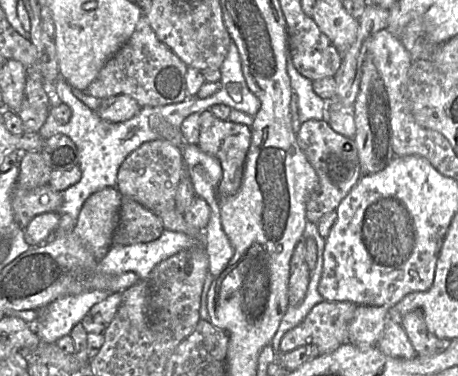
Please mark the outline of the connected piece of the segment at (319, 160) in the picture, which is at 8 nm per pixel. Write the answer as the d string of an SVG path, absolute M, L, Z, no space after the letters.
M324 120L303 122L296 137L299 147L318 176L318 187L306 202L306 219L316 224L326 213L337 209L363 173L354 139L335 132Z

